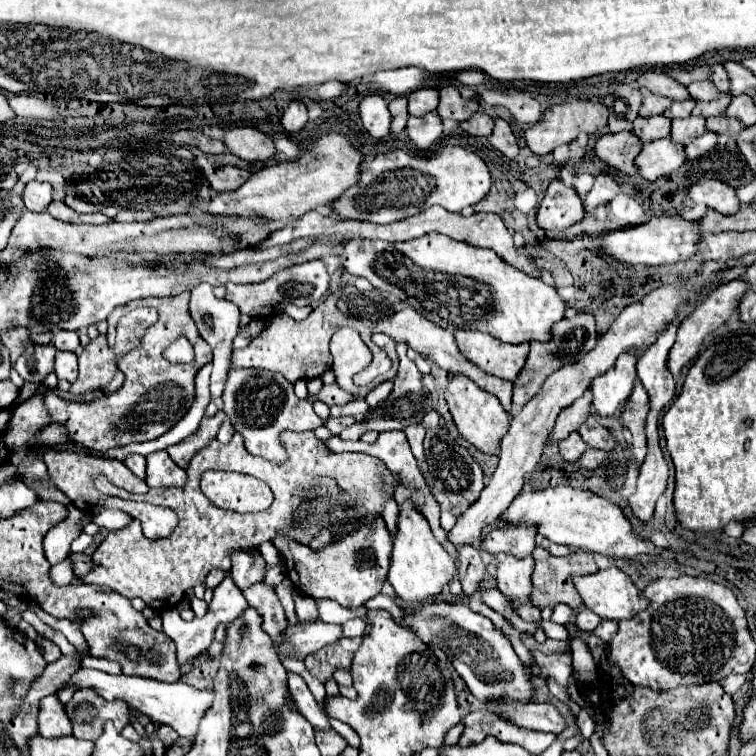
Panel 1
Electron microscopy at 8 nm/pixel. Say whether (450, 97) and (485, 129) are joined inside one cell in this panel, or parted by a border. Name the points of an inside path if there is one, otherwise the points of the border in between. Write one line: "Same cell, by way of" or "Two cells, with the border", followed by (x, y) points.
Two cells, with the border (458, 124), (461, 121), (466, 121), (467, 119), (470, 119), (475, 113), (478, 113), (482, 110)

